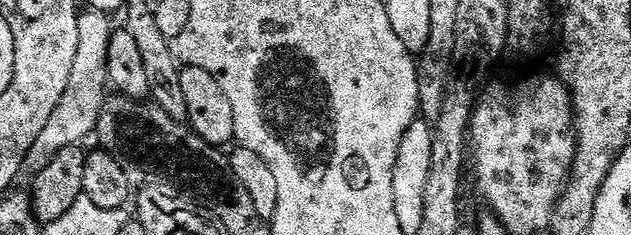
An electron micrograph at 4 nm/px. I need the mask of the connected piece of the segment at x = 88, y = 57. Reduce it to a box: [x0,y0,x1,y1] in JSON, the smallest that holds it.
[23,18,110,174]

